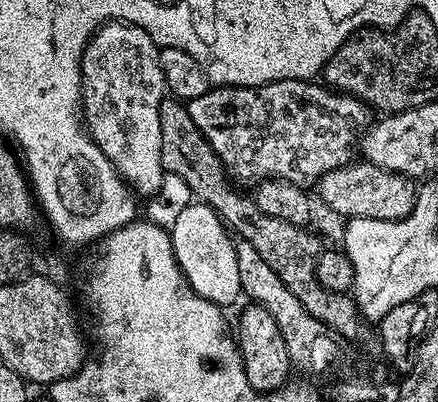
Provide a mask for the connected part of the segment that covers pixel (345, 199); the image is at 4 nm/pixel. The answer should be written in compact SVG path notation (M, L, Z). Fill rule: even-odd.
M351 162L321 176L317 183L324 204L344 218L379 218L401 220L413 209L415 184L410 177L399 172L388 172L368 162Z

